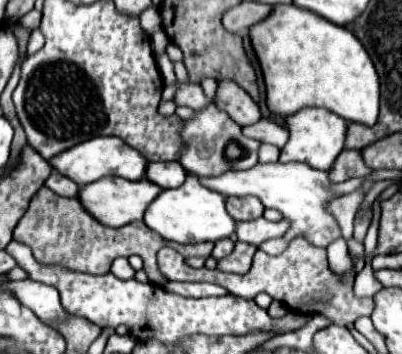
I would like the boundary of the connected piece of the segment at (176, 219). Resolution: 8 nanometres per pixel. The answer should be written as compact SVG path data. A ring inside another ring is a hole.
M188 176L178 188L162 190L144 212L144 222L162 238L180 244L196 244L206 240L216 242L220 238L228 238L236 228L234 218L224 208L224 198L218 192L204 188L196 176Z

